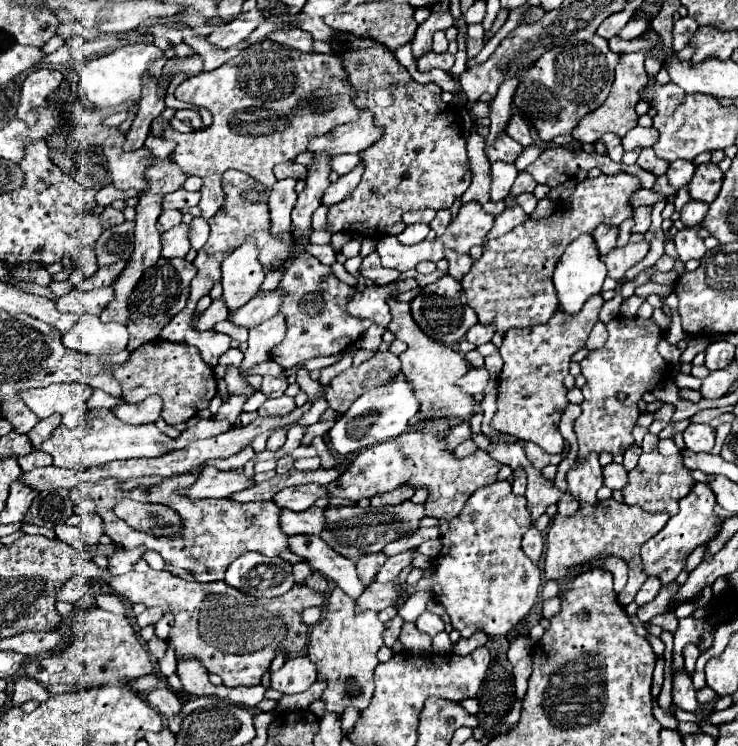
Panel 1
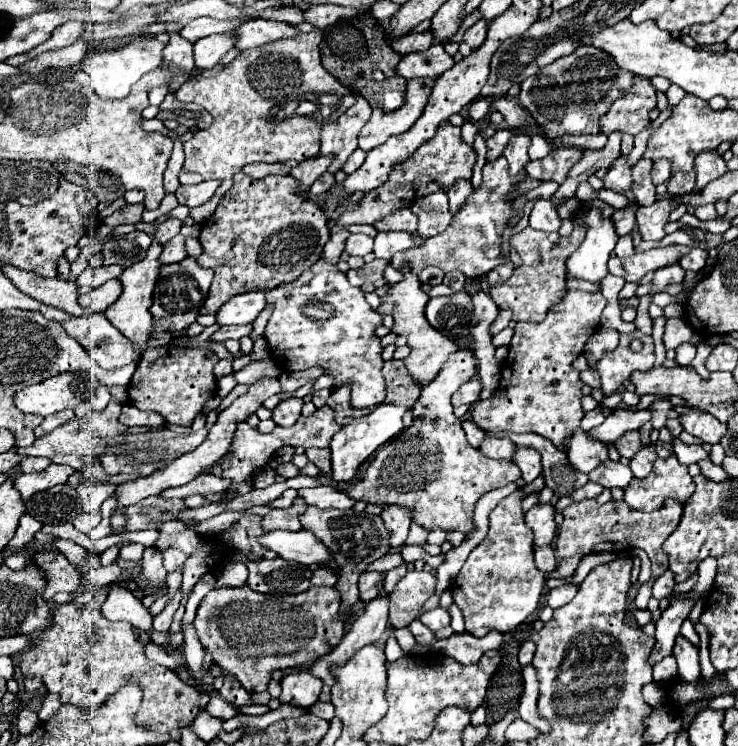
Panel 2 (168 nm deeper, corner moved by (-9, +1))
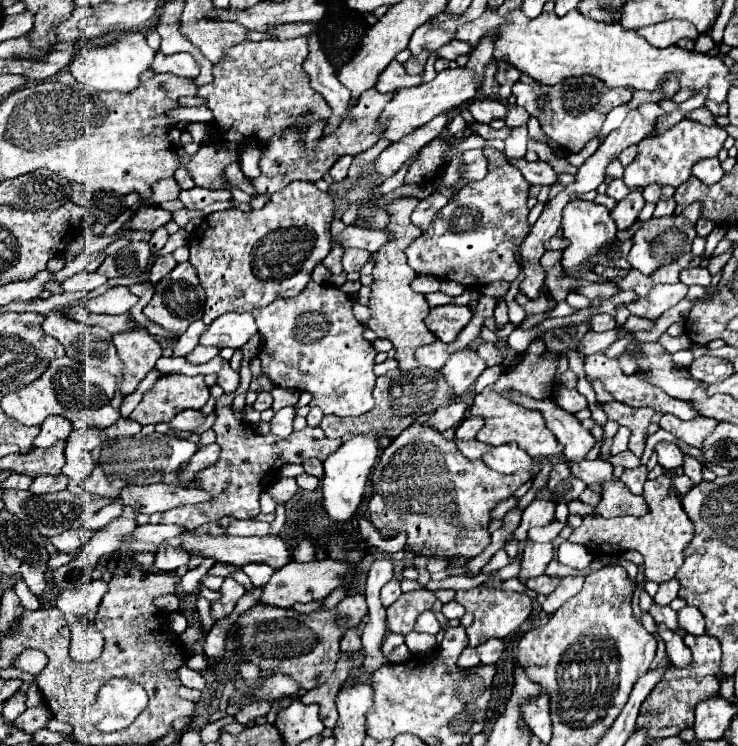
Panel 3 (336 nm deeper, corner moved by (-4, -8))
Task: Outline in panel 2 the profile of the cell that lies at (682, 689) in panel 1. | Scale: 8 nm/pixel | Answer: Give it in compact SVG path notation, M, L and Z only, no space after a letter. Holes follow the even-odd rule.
M681 634L677 636L677 644L673 648L673 656L677 660L679 666L679 676L685 682L697 682L701 676L701 668L699 668L699 648L693 646L687 638L683 638Z

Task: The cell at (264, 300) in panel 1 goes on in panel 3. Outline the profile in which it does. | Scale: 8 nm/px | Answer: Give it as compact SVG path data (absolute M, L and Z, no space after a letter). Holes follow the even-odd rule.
M196 345L196 349L192 353L186 355L186 359L190 363L206 363L212 357L216 357L220 353L220 347L206 347L206 345Z

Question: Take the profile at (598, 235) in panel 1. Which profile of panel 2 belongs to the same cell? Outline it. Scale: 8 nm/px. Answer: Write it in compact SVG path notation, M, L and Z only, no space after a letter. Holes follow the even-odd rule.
M629 200L627 208L617 210L613 214L613 222L615 222L615 228L617 228L619 236L625 236L625 234L629 234L633 230L633 226L635 226L635 210L637 210L637 202Z

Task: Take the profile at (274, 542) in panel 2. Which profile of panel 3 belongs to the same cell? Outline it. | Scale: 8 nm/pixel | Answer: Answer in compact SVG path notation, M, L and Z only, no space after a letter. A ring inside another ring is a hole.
M182 533L182 549L188 551L190 555L204 555L204 557L212 557L216 561L222 563L230 563L230 565L246 565L246 563L266 563L272 569L280 569L286 563L292 561L288 547L284 545L284 541L278 535L268 535L268 537L232 537L232 535L220 535L220 537L212 537L212 535L192 535L192 533Z

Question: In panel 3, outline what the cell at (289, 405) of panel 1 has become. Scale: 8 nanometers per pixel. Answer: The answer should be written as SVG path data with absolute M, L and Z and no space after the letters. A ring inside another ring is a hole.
M284 407L284 409L276 411L276 415L270 421L272 433L286 439L292 433L292 421L294 421L294 407Z

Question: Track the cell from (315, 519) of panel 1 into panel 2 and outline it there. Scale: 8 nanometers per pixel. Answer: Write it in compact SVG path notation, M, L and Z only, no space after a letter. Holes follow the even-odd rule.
M297 498L295 506L291 506L289 510L271 510L269 514L261 518L261 528L263 530L293 530L293 532L301 530L299 514L303 508L307 508L307 504L303 502L303 498Z

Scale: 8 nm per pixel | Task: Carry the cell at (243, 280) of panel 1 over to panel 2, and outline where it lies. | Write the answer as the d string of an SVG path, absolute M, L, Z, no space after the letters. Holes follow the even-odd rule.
M257 290L249 294L239 294L237 298L225 302L225 306L221 306L215 318L219 326L253 324L263 308L265 308L265 292Z

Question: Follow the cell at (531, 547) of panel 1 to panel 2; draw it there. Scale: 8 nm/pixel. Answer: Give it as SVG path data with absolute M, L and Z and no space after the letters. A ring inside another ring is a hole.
M545 546L545 550L537 550L535 548L535 564L541 572L549 574L557 568L557 558L555 558L555 550L551 546Z

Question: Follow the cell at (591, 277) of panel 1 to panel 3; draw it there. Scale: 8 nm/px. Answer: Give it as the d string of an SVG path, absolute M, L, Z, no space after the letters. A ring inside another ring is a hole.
M574 199L564 207L562 231L564 231L564 237L570 241L570 245L564 249L564 255L560 261L566 273L592 271L594 263L590 263L590 261L600 253L600 249L606 243L616 239L616 223L612 221L610 211L604 205L596 205L592 201L582 201L582 199Z

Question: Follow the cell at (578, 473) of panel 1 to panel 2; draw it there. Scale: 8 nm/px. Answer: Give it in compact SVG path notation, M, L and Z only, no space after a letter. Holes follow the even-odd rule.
M579 428L567 440L567 454L577 470L589 474L593 468L607 460L607 444L591 438L589 432Z

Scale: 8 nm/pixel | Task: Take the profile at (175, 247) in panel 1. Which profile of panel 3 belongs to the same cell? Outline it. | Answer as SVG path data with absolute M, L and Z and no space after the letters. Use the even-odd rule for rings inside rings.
M164 255L160 257L154 265L152 265L152 271L150 271L150 283L156 285L164 275L168 275L172 269L176 267L176 261L172 255Z

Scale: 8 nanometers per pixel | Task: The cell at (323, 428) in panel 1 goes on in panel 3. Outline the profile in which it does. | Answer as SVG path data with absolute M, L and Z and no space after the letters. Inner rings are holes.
M222 395L216 401L216 423L212 429L216 431L216 443L222 447L222 455L216 465L206 467L196 475L196 479L202 483L200 487L208 493L212 493L212 499L208 503L198 505L182 505L176 509L170 509L164 513L160 523L178 523L186 527L188 531L218 521L226 515L236 519L248 519L260 513L258 495L270 485L276 471L286 463L302 463L304 459L316 457L324 461L332 451L340 447L338 439L328 439L320 427L304 427L300 431L294 431L288 439L280 439L278 435L260 435L252 431L252 427L244 421L238 421L232 413L232 395Z

